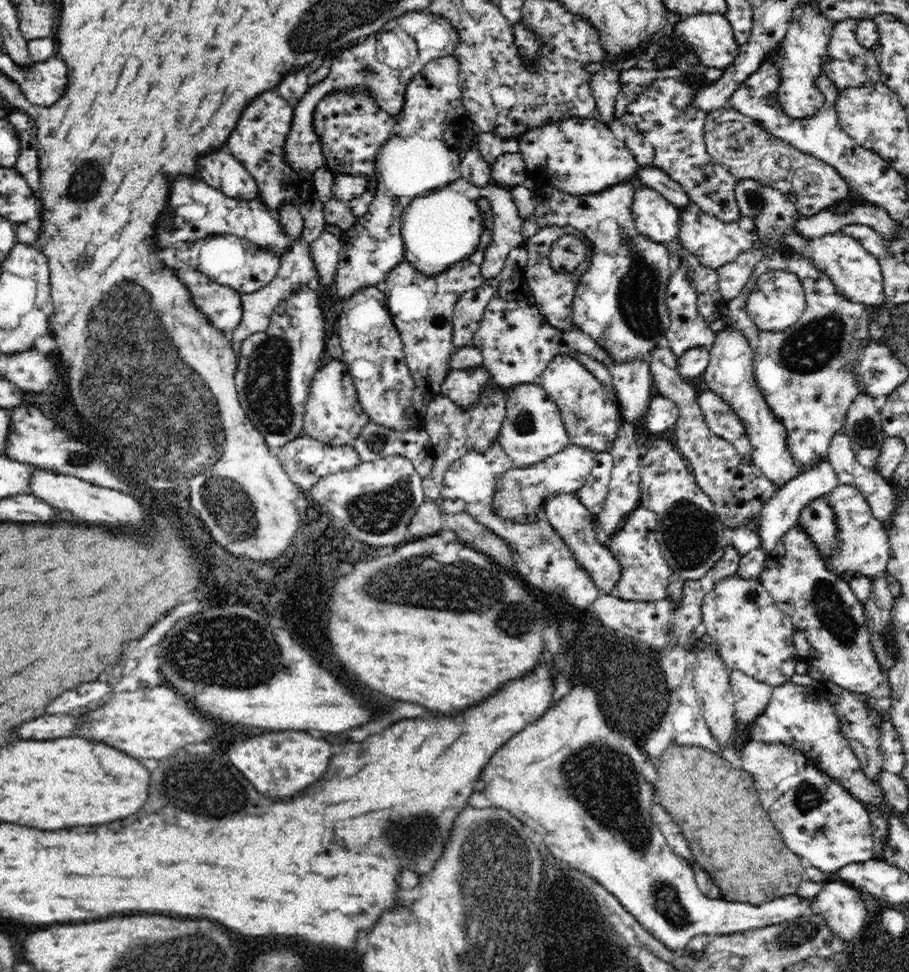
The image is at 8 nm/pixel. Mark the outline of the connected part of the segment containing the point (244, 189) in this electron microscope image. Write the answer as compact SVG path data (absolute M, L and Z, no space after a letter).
M226 146L216 149L212 156L200 158L198 165L202 167L199 180L203 180L226 196L232 199L242 198L249 202L258 198L258 184L245 166L229 153Z

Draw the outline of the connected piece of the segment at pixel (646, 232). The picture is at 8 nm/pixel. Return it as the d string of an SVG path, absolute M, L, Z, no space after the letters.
M638 185L631 211L637 232L645 239L666 243L679 236L681 210L656 190Z

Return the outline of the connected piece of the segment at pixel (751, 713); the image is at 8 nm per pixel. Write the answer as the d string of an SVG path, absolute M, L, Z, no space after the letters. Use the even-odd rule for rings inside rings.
M731 670L732 695L735 698L735 716L738 728L748 732L748 727L770 704L773 687L760 683L738 670Z

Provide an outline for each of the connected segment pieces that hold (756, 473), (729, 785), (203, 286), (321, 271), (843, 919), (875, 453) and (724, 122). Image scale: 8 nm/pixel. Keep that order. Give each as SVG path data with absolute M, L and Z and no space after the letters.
M656 347L652 350L648 363L654 386L660 395L673 400L679 408L678 420L674 423L674 444L686 458L688 467L696 476L696 482L702 492L712 499L716 514L728 528L738 528L746 520L758 521L760 511L771 499L778 488L751 462L741 458L731 442L716 436L706 424L703 412L697 401L694 388L684 381L678 372L677 358L670 348Z
M672 742L655 763L658 777L652 786L654 797L670 812L670 816L690 842L696 860L692 865L700 864L712 876L712 880L720 889L722 899L761 905L784 895L796 894L798 886L806 877L806 863L784 844L779 829L772 824L766 810L760 806L758 796L752 788L752 780L745 770L742 772L742 778L732 778L732 764L720 758L720 754L703 746L686 746L680 745L679 742Z
M180 270L195 307L208 319L210 325L231 334L242 318L241 293L210 280L195 270Z
M323 229L319 237L310 242L310 248L318 284L323 286L334 284L332 278L334 278L334 272L336 272L339 262L340 240L334 234Z
M825 882L810 908L812 913L822 915L826 925L840 938L854 938L868 918L860 893L845 882Z
M860 394L854 399L849 406L843 429L857 461L876 472L877 457L880 456L886 434L874 397Z
M726 106L706 114L704 121L705 145L711 159L738 180L756 180L786 193L799 212L799 220L820 214L820 211L832 211L853 196L849 184L833 166L770 135L741 112Z

